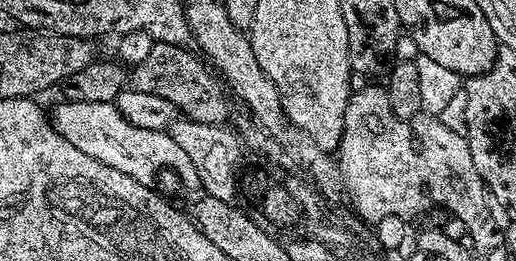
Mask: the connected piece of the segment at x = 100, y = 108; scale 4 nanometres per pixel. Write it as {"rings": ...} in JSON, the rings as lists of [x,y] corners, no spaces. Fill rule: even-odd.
{"rings":[[[59,100],[59,105],[52,109],[54,130],[72,147],[84,151],[84,155],[92,155],[100,163],[108,167],[116,167],[116,171],[124,171],[124,175],[132,175],[136,183],[153,186],[159,175],[169,171],[178,176],[181,188],[199,188],[196,167],[192,167],[192,159],[176,144],[166,131],[148,131],[148,127],[132,127],[128,119],[120,115],[114,103],[76,103],[75,101]]]}

